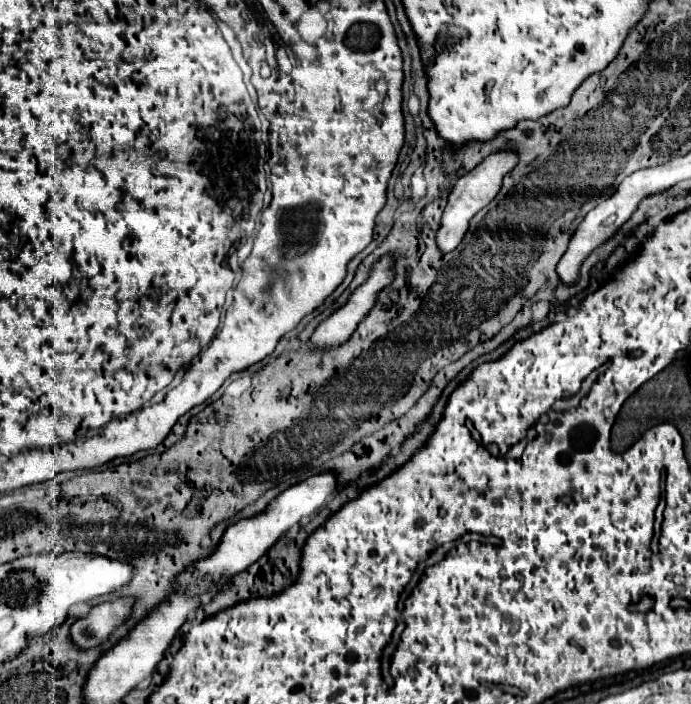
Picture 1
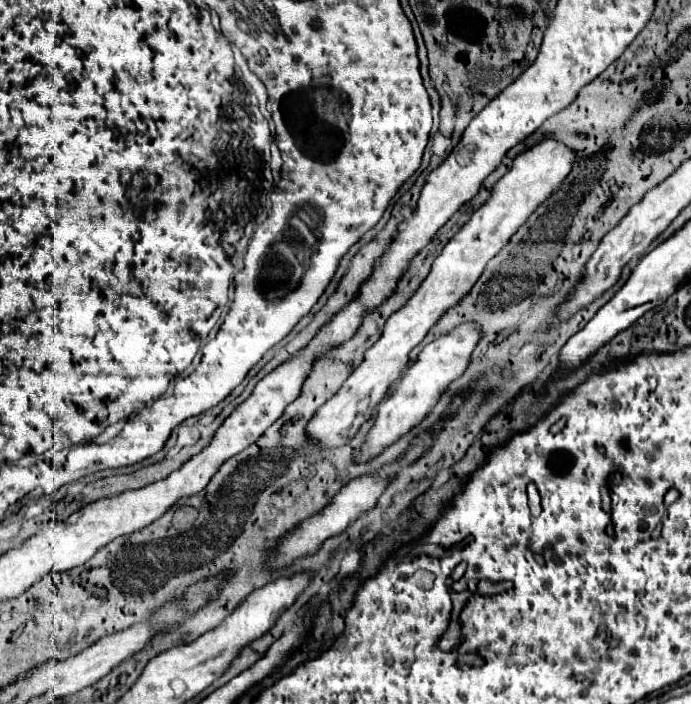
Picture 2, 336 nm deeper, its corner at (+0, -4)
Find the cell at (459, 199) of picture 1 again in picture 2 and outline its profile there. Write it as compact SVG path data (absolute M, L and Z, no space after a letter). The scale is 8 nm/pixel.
M549 137L541 139L535 147L517 153L511 169L493 185L491 197L477 211L473 211L471 219L457 231L455 237L449 239L441 255L433 261L431 273L417 289L417 293L405 307L387 319L381 339L365 353L365 361L351 373L339 393L333 395L309 421L307 431L311 437L327 447L343 445L353 437L373 407L383 401L387 389L405 371L411 349L423 341L441 313L459 303L461 297L473 287L473 283L481 277L487 261L497 255L497 251L509 241L517 227L523 225L525 219L537 209L537 205L543 203L545 197L549 197L549 193L553 193L553 189L563 181L573 165L573 159L575 153L569 147Z

